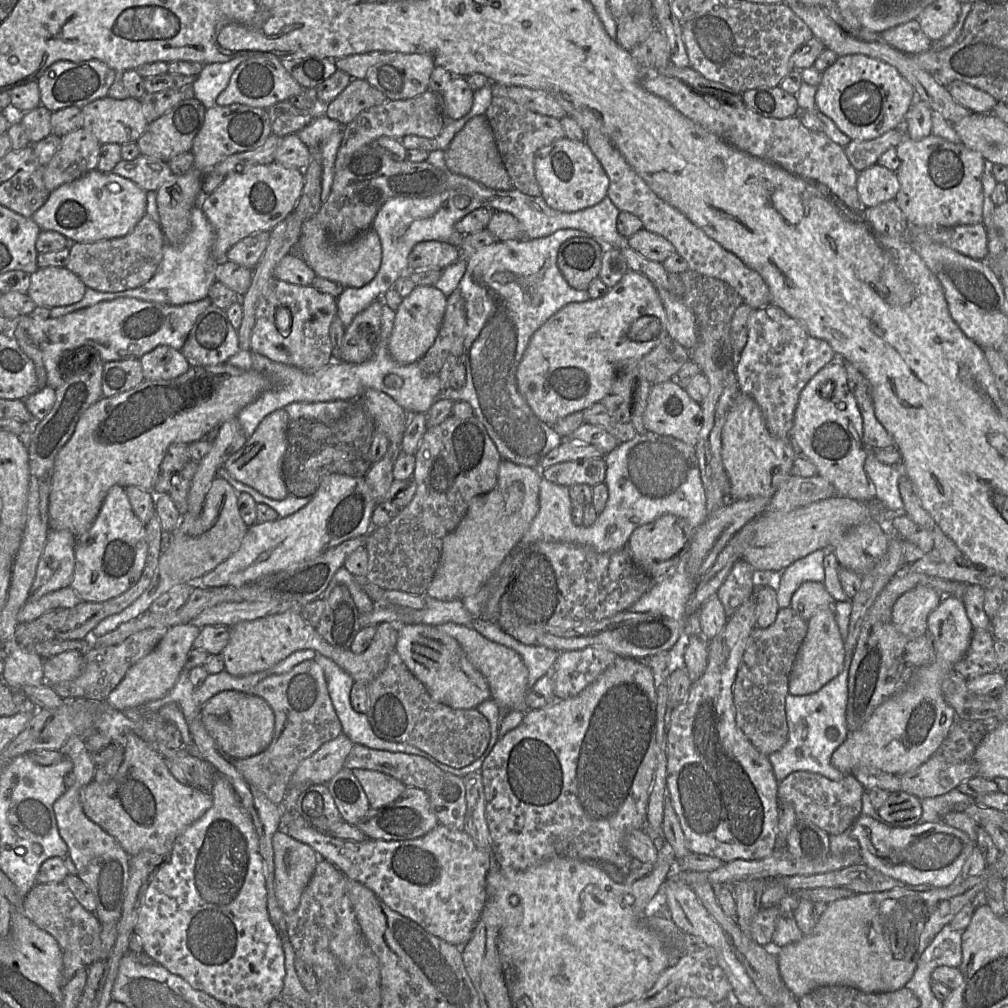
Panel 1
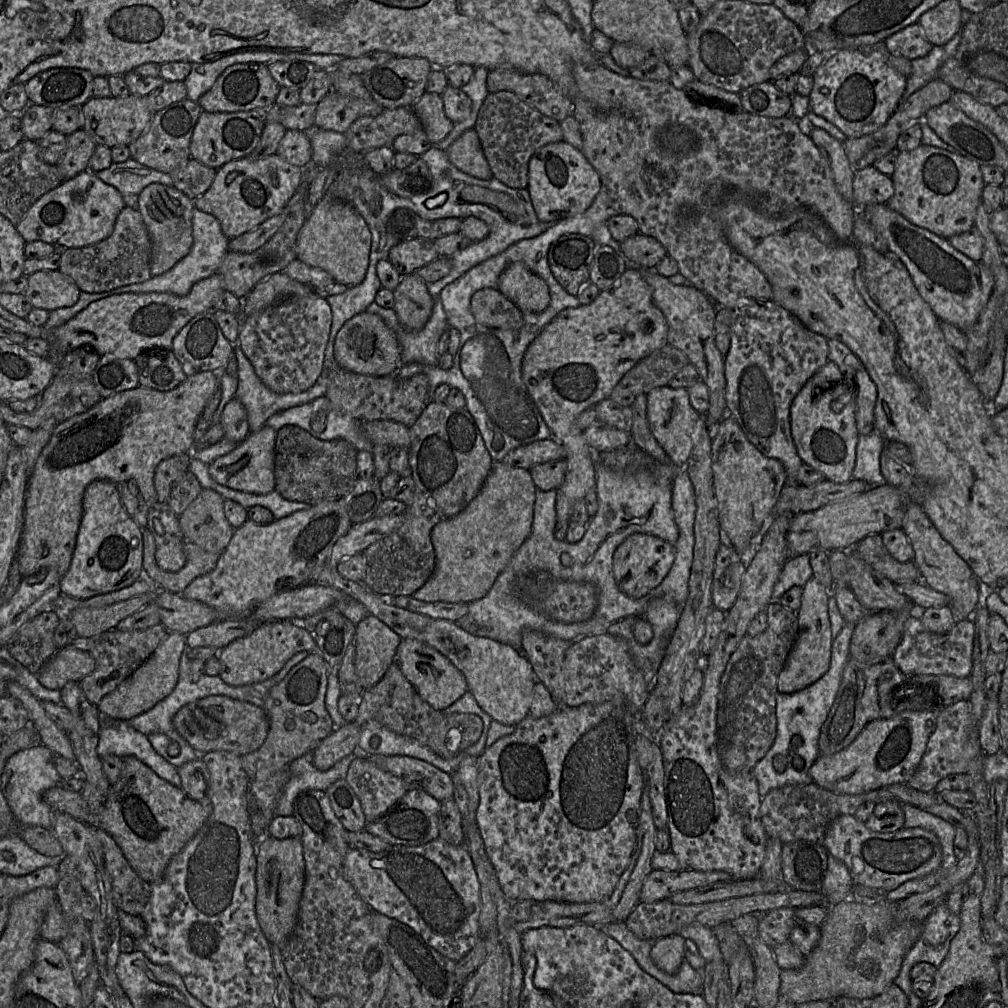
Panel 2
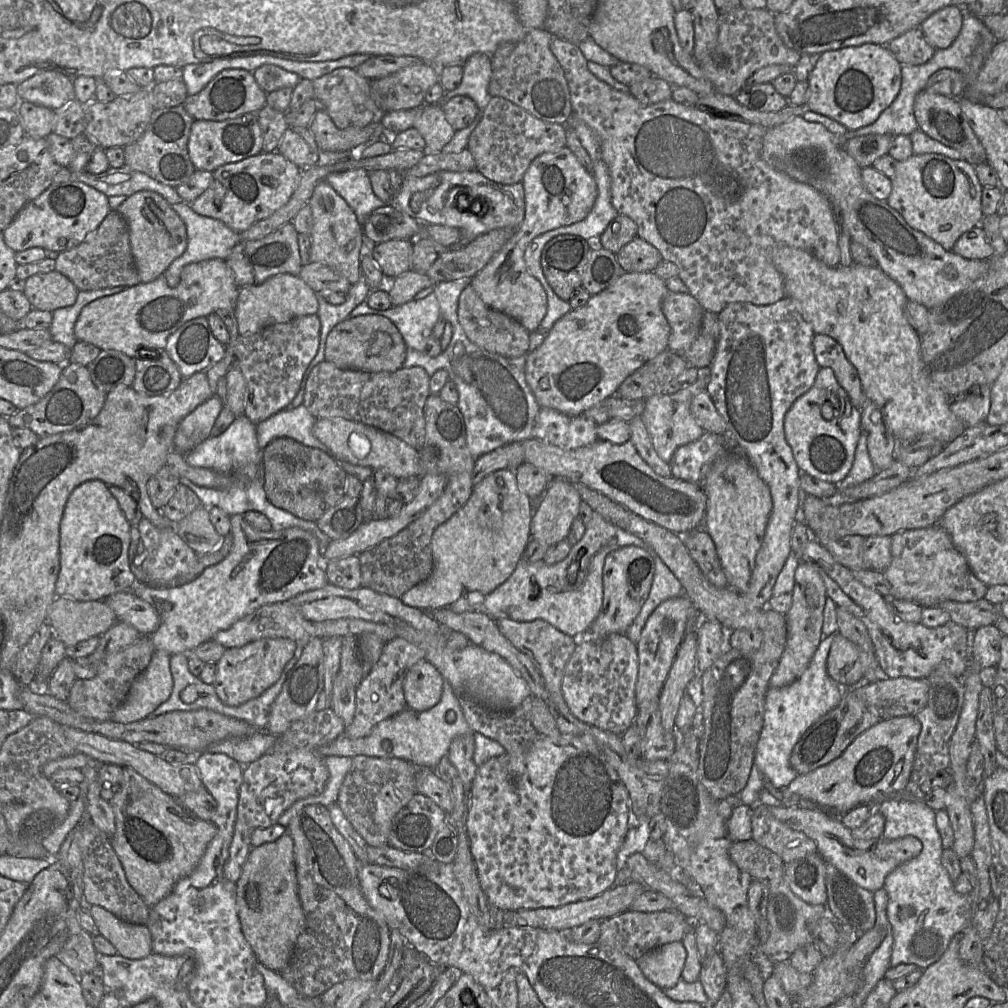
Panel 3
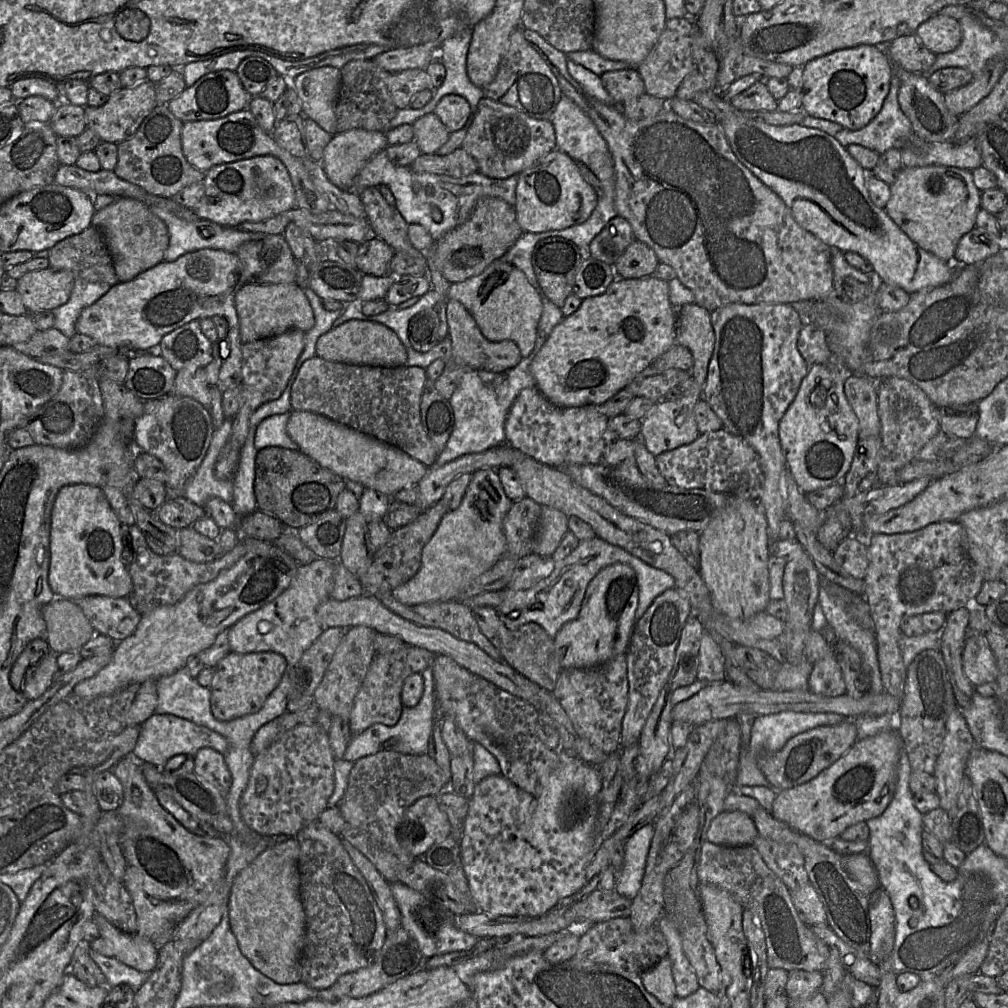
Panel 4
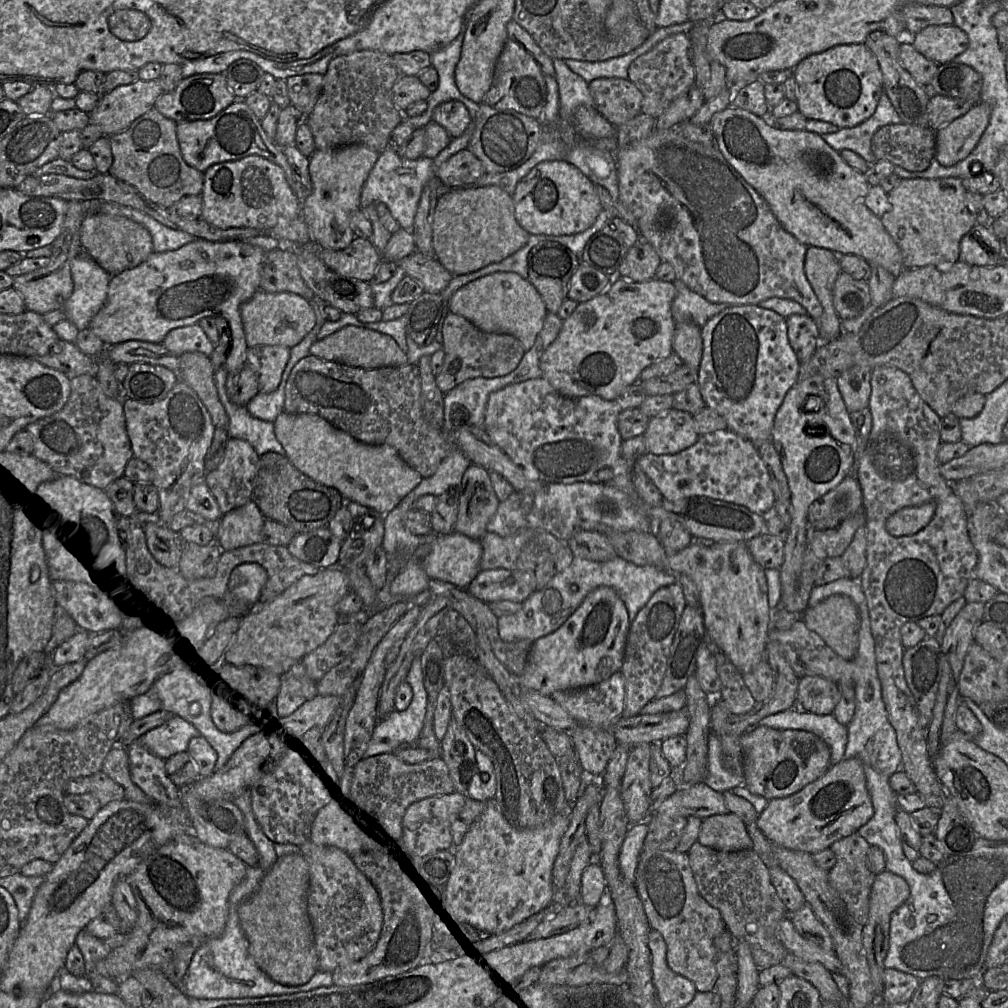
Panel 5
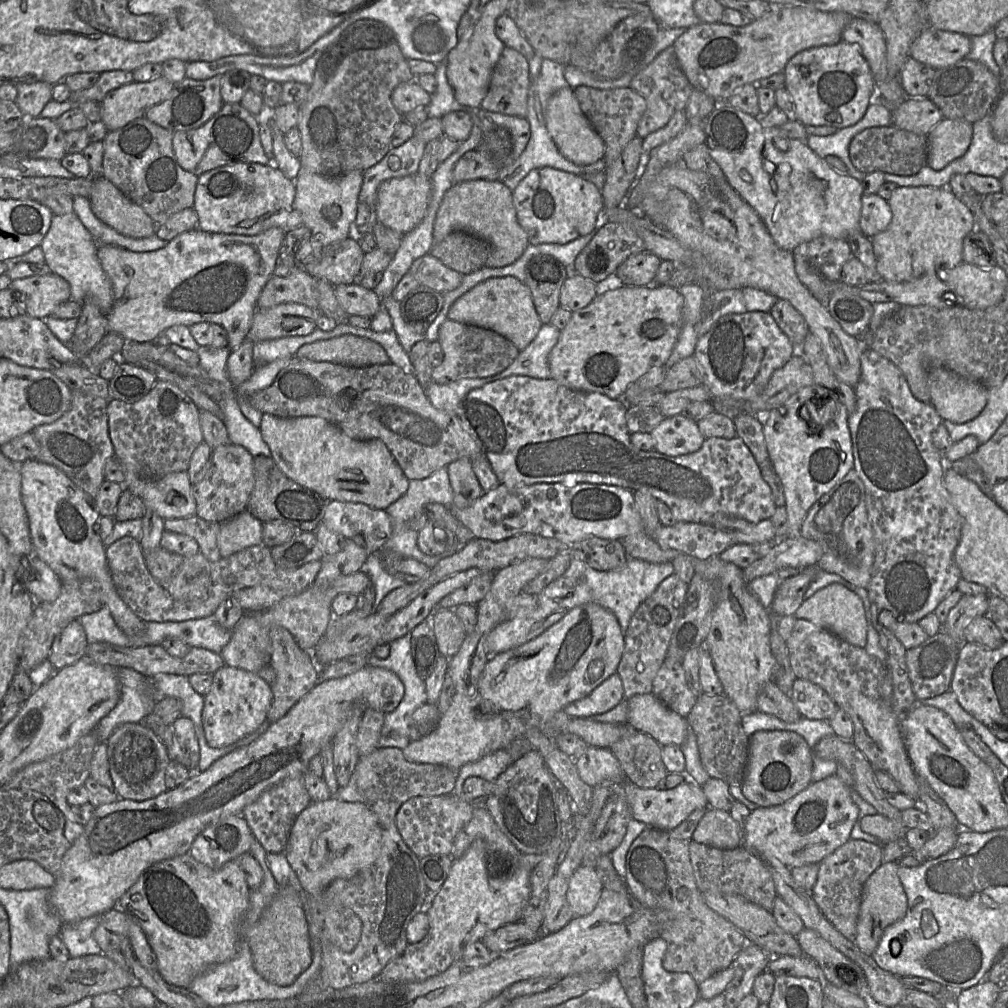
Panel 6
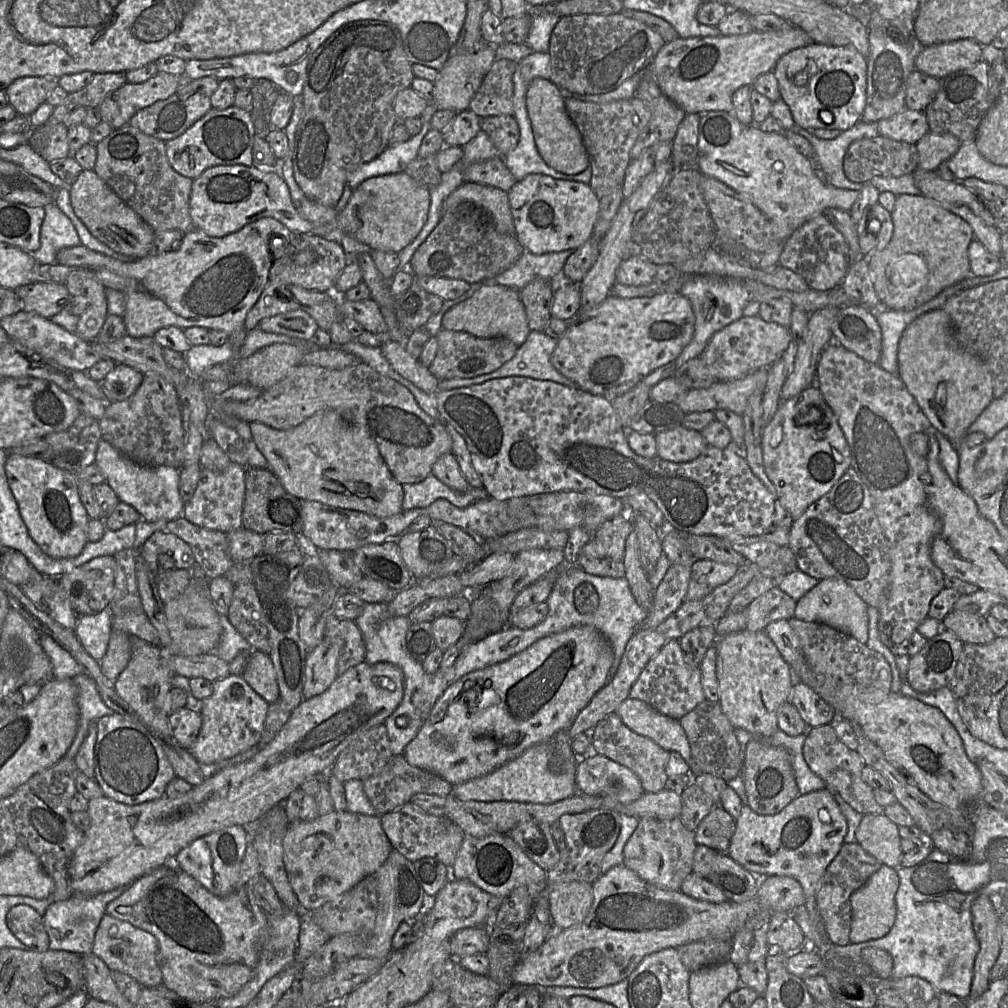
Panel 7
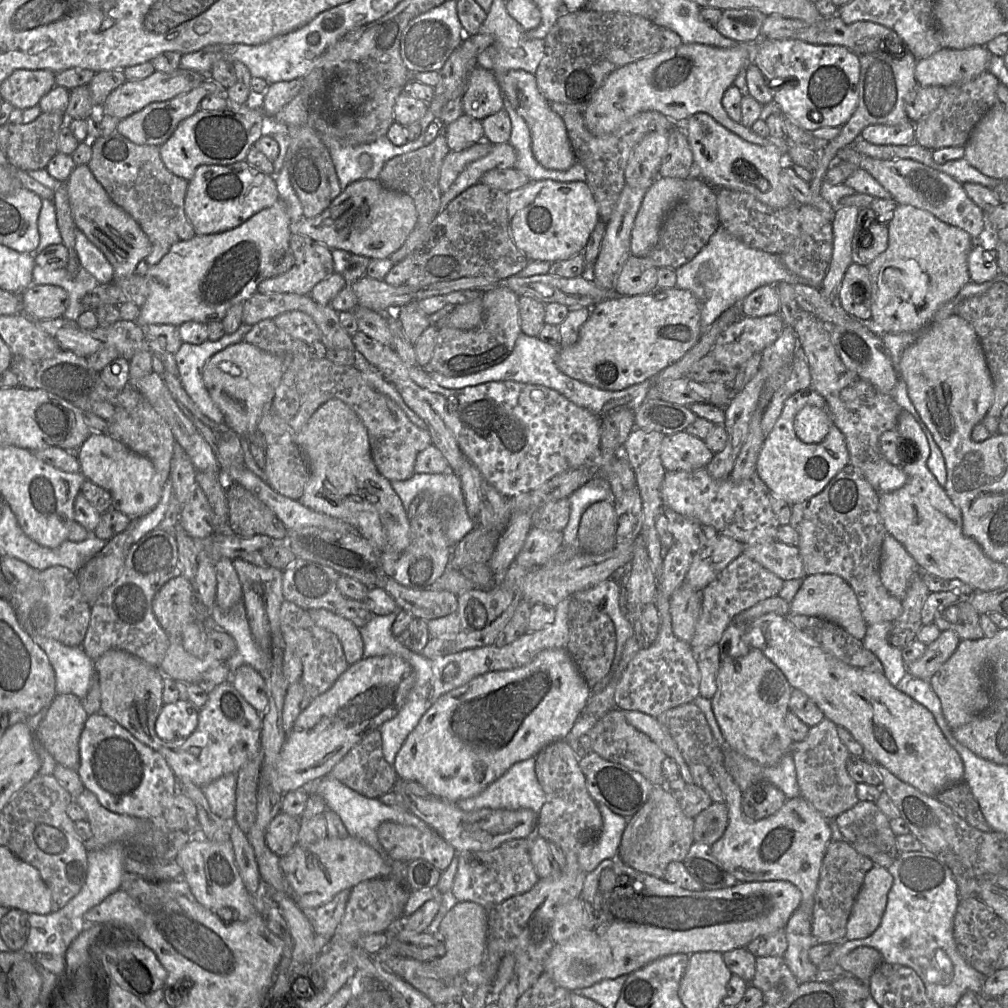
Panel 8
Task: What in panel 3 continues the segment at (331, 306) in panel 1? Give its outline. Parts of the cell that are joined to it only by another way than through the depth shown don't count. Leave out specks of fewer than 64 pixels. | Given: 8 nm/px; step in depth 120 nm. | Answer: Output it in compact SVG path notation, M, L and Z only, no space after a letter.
M313 314L266 326L250 336L239 335L234 347L234 359L247 388L243 416L253 424L286 409L299 390L304 388L307 369L319 349L320 327L319 317Z

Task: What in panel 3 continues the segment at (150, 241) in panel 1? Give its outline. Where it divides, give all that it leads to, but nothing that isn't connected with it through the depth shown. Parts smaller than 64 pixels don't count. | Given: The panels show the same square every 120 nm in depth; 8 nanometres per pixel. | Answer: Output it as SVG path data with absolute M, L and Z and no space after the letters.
M115 210L98 228L74 247L55 254L55 270L66 276L80 291L99 290L141 283L130 246L129 230L124 218Z

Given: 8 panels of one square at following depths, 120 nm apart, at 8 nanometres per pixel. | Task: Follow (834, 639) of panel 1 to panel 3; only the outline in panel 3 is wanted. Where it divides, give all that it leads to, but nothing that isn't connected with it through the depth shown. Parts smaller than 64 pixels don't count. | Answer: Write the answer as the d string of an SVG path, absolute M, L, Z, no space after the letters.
M801 561L795 570L794 578L791 606L785 613L786 644L779 663L770 678L771 687L787 686L798 679L808 667L823 635L823 610L827 594L821 575L812 564Z

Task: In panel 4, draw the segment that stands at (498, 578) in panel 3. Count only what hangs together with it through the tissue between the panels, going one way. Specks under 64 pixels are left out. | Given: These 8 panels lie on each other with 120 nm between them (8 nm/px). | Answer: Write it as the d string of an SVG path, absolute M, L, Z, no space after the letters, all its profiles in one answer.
M482 468L472 473L461 504L457 509L448 511L443 516L437 530L423 547L420 569L409 581L394 588L391 591L392 596L405 605L455 600L462 589L505 556L506 538L502 523L512 504L513 501L504 492L496 469Z

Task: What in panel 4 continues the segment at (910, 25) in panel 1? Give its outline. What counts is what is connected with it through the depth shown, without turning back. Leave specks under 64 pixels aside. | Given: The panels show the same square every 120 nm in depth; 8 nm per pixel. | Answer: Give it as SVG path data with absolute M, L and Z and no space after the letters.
M915 33L900 36L884 48L894 66L915 74L926 73L936 60L936 55L919 41Z

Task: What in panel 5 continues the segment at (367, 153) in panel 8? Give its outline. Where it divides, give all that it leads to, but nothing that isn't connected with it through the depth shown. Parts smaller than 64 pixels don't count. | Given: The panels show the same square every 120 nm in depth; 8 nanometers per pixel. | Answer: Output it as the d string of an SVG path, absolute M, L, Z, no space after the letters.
M388 147L380 154L363 185L361 207L366 208L370 204L382 202L387 205L402 228L413 232L423 187L435 175L435 162L432 159L422 156L416 160L410 160L399 155L397 149Z

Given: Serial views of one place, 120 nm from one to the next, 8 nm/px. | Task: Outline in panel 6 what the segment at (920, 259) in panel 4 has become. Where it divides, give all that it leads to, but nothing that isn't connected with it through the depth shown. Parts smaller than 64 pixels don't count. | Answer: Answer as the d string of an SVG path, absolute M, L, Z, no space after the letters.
M727 102L719 103L703 125L705 143L712 159L719 165L732 188L756 211L778 247L792 251L800 244L820 236L846 239L850 233L860 230L862 181L835 172L807 142L787 137L779 127L765 127L760 118L736 109Z

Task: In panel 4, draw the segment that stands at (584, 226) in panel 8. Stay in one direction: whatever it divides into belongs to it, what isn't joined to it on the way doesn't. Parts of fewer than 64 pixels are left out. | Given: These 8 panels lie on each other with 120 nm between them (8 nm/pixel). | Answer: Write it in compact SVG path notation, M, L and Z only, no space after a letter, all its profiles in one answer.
M558 149L535 161L518 177L514 208L524 233L562 230L582 224L598 204L598 195L580 173L578 164Z

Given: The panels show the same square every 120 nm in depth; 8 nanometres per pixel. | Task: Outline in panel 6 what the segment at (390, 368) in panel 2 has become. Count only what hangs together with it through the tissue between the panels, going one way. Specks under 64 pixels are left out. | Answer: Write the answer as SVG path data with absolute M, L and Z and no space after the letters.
M345 334L301 346L294 357L312 361L327 361L352 367L389 364L384 348L370 339Z

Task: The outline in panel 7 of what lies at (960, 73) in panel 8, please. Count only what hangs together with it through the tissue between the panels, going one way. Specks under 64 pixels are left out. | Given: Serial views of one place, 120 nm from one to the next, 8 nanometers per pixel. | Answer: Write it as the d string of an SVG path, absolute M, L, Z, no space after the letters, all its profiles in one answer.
M969 39L923 47L915 60L915 69L942 79L947 75L973 67L982 60L982 47Z

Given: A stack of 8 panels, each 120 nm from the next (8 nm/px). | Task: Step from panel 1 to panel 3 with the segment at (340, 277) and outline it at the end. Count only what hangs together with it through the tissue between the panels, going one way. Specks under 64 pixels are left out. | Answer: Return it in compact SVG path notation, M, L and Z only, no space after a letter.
M319 182L308 200L312 210L311 246L309 262L328 265L354 285L361 278L360 251L363 244L363 226L355 212L327 182Z

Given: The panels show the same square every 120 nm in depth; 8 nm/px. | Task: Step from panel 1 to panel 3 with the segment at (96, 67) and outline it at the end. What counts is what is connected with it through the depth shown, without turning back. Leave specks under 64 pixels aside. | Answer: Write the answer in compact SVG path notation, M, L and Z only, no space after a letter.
M43 71L31 76L17 85L17 93L20 101L55 111L75 100L72 78L57 71Z

